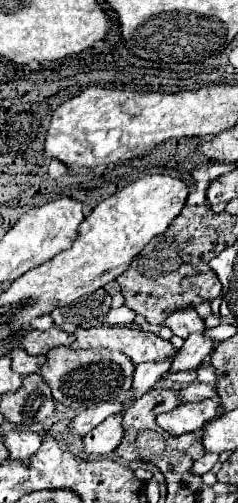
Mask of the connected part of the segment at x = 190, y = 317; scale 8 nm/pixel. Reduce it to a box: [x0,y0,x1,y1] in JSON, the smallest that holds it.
[164,309,206,337]

